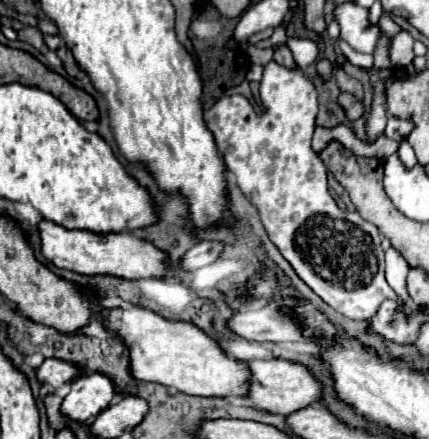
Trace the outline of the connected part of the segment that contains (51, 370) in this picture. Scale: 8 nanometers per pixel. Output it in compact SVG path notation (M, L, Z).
M44 359L44 363L36 369L36 379L40 383L50 383L52 387L60 387L62 383L70 383L80 375L80 369L72 363L60 359Z

